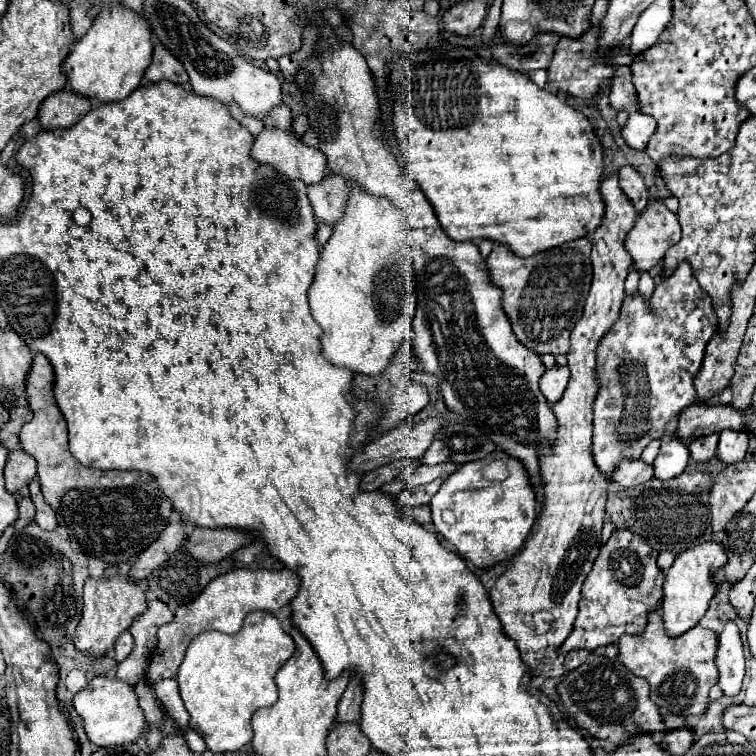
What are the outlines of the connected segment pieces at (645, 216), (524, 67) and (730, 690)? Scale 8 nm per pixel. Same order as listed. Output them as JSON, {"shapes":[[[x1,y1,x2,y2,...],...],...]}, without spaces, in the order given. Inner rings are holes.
{"shapes":[[[654,199,648,201,626,235,626,249,638,271,650,271,664,257,668,247,680,241,680,235,682,229,676,213,672,213,662,199]],[[538,33,526,45,494,45,492,55,498,63,514,71,528,73,534,69,548,69,558,41,558,33]],[[726,621,724,631,718,635,716,667,720,671,720,687,724,695,736,695,744,679,744,653,736,621]]]}

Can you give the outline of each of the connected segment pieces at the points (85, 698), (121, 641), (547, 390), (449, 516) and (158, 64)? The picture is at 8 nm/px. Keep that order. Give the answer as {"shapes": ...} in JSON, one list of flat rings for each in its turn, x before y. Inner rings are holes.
{"shapes":[[[104,675,94,677,82,691,74,695,72,705,78,711,78,715,84,719,84,729,88,733,88,739,98,747,136,743,140,737,148,733,148,721,138,705,138,695,134,687,122,679,110,679]],[[124,631,118,639,116,639,116,645,114,645,114,659,120,663,124,661,132,651,132,635,128,631]],[[554,365,554,367,546,369,546,373,540,379,540,391,544,393,544,397,548,399,550,405,556,403,556,401,560,401,560,397,566,391,568,379,570,379,570,369,568,367]],[[500,449,490,453,484,461,492,459,504,461,510,473,504,481,486,481,480,475,480,461,464,463,442,483,430,501,436,531,448,539,464,559,484,569,516,555,536,519,536,495,524,467]],[[164,45,154,47,154,57,152,57,150,67,146,69,146,77,154,83,162,81,162,79,168,79,178,85,188,83,188,75,184,71,182,63]]]}

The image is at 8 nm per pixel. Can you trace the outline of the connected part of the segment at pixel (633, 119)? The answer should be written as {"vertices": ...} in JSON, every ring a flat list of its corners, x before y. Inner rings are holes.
{"vertices":[[642,111,630,113,628,123,622,127,622,135,626,143,634,149,644,149,650,141,650,137,656,131,656,119,652,115,644,115]]}

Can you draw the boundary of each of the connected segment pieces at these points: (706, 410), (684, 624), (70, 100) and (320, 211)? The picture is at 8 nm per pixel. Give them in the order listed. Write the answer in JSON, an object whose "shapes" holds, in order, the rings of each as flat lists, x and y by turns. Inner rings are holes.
{"shapes":[[[722,403,692,405,682,411,676,435,686,443,690,443,692,437,720,433,724,429,744,431,746,429,744,411,736,409,734,405,722,405]],[[706,541,706,543,700,543,692,549,686,549,682,551,674,565,670,567,670,571,666,573,666,579,664,579,664,599,662,599,662,619,664,619,664,627,666,627,666,633,676,637,676,635,682,635,684,631,688,631,690,627,694,627,702,615,706,613,714,593,716,593,716,583,712,581,714,573,724,567,728,559,728,553,724,549,722,543,716,543,716,541]],[[62,89,44,99,38,119,42,129,56,129,60,125,68,127,80,121,92,109,92,101,70,89]],[[326,175,324,183,308,187,308,199,318,221,334,227,346,211,348,185,338,175]]]}

